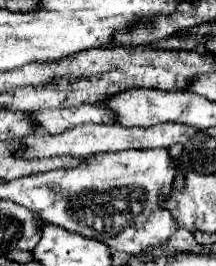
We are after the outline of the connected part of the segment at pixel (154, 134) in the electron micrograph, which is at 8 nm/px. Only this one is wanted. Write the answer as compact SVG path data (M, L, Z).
M84 124L76 126L72 130L66 130L64 134L50 136L50 134L32 134L32 138L22 138L24 146L28 146L28 154L32 158L44 158L44 156L92 156L92 154L106 154L106 152L122 152L122 150L146 150L146 148L170 148L174 144L186 144L196 136L196 128L192 126L180 126L180 124L160 124L150 128L126 128L120 124Z

